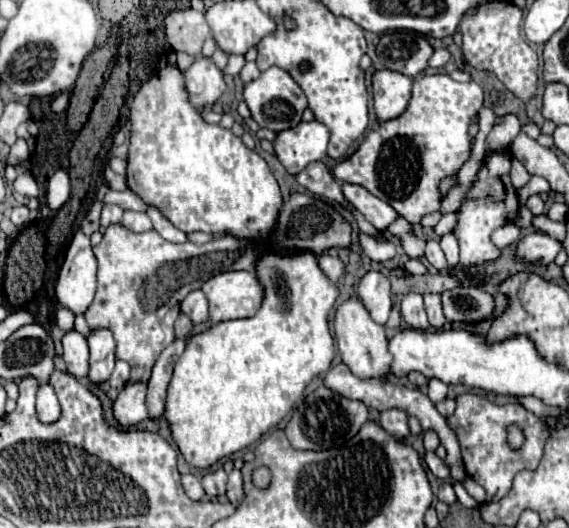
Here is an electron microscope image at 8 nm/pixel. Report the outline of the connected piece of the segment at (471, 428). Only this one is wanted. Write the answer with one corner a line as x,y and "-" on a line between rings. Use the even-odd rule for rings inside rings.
464,393
456,397
456,411
448,417
448,425
454,429
462,449
462,461
466,473
486,489
486,501
500,501
512,487
512,479
522,469
536,469
542,459
542,449
548,431
534,413
526,411
520,403
496,405
480,395
-
516,425
524,433
522,449
510,449
506,441
506,429

